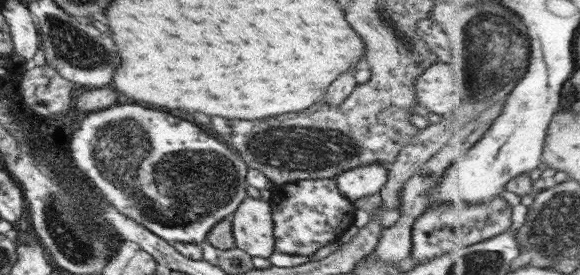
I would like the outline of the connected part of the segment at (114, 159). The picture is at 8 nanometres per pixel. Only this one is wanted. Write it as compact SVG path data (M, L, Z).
M119 102L103 110L89 111L73 132L69 150L71 162L78 172L118 212L147 228L153 235L177 246L203 242L211 228L230 218L248 196L245 176L249 168L241 160L236 162L233 156L227 156L230 151L226 144L205 134L202 128L187 120L175 118L167 112L147 110L139 104Z

